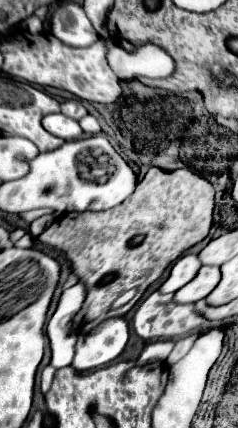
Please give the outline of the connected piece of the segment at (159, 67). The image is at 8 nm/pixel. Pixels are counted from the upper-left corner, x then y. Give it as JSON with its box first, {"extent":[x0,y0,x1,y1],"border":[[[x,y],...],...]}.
{"extent":[108,42,174,79],"border":[[[116,42],[114,47],[110,47],[108,61],[120,79],[136,79],[138,75],[158,79],[168,77],[174,71],[170,55],[156,45],[142,45],[134,53],[126,53]]]}

